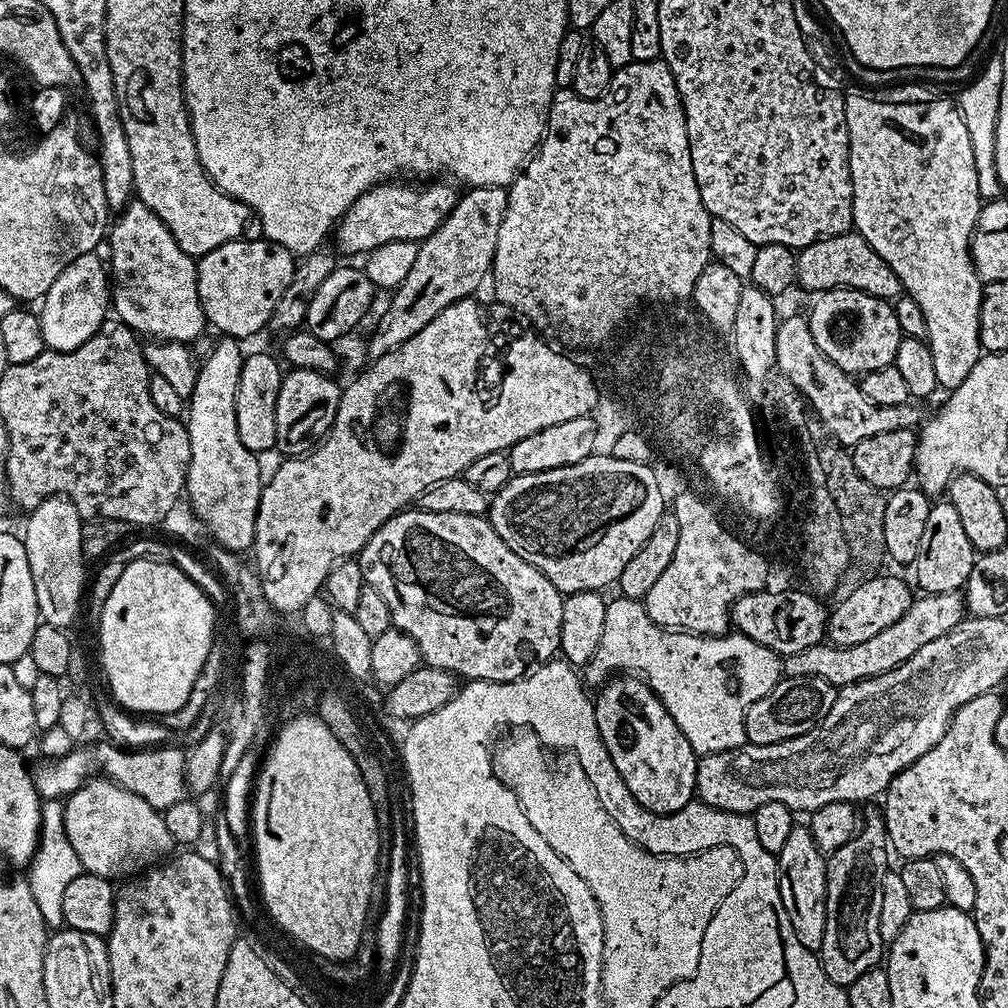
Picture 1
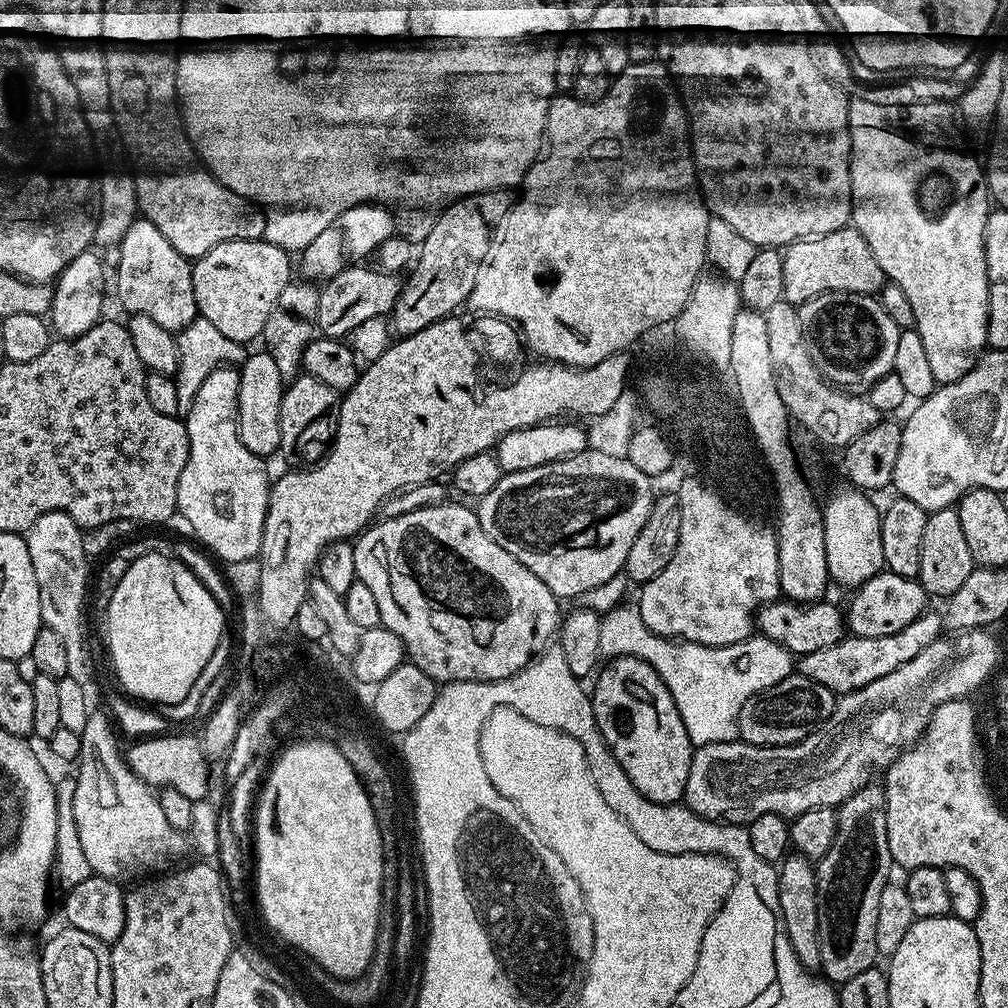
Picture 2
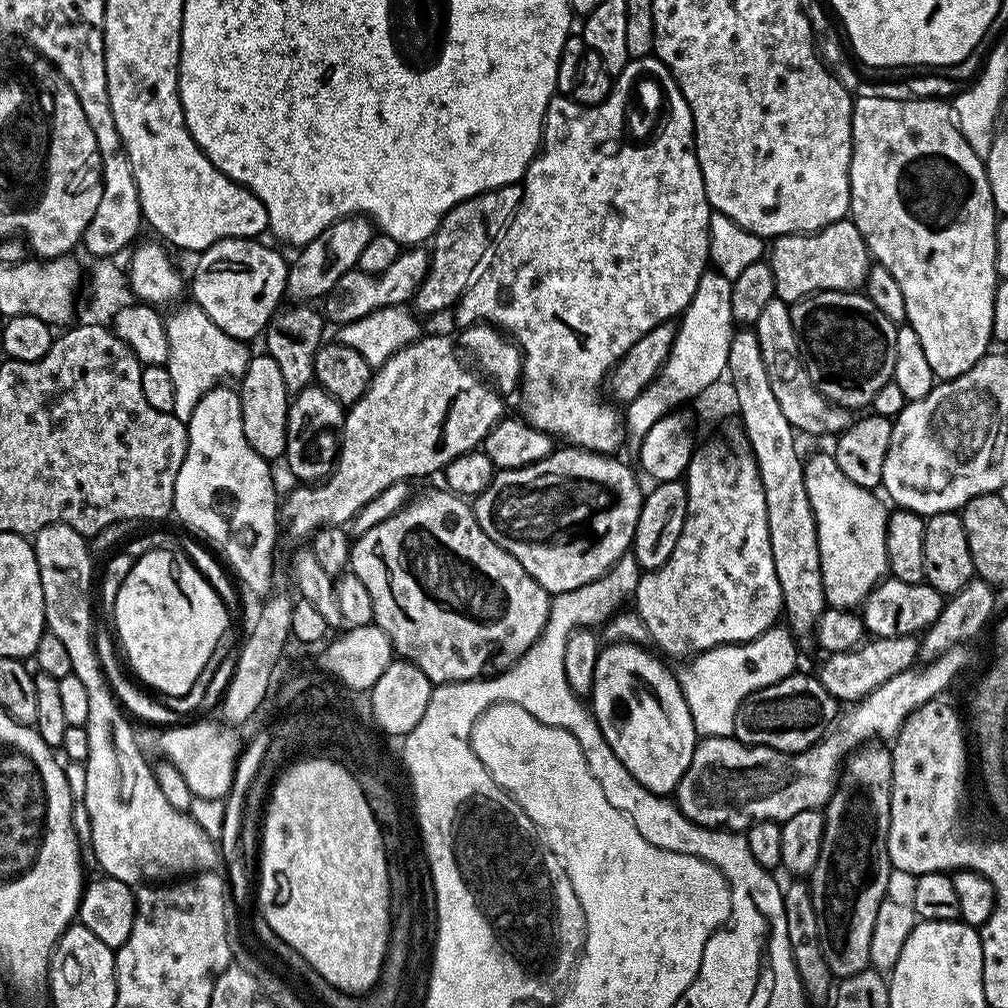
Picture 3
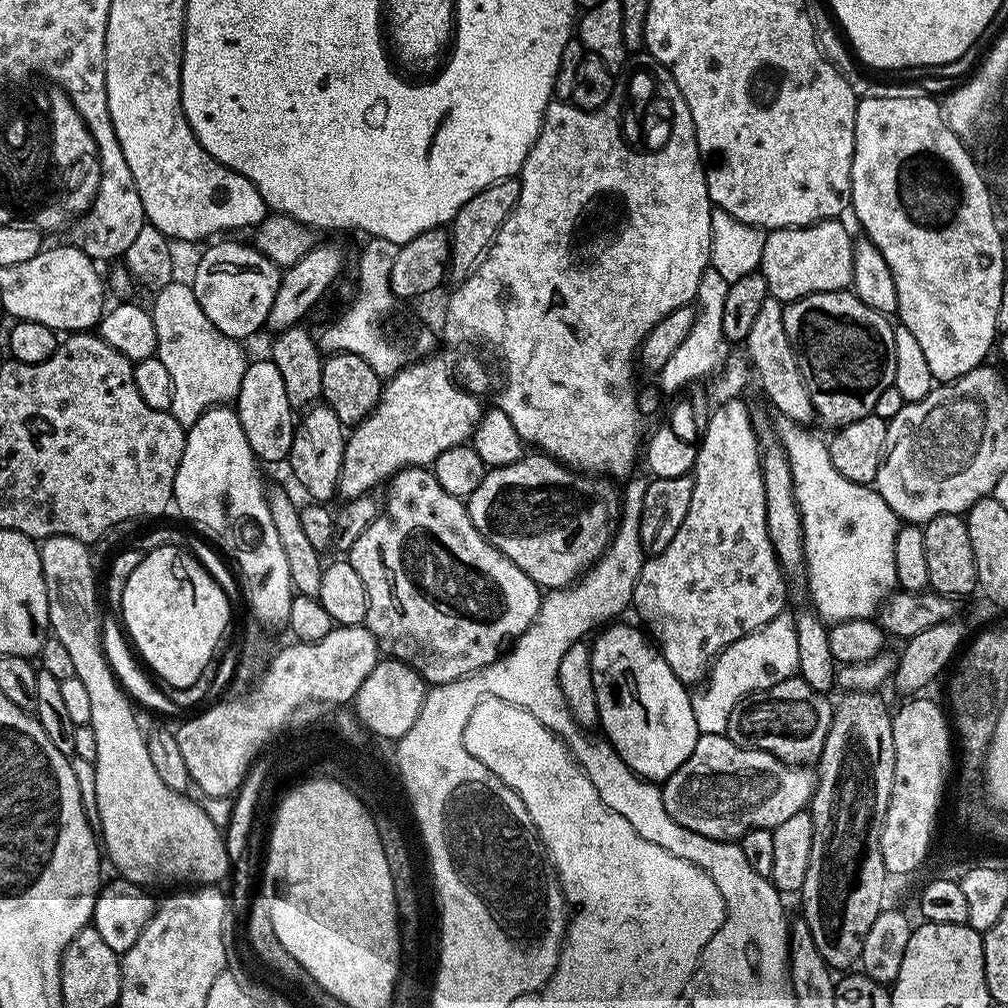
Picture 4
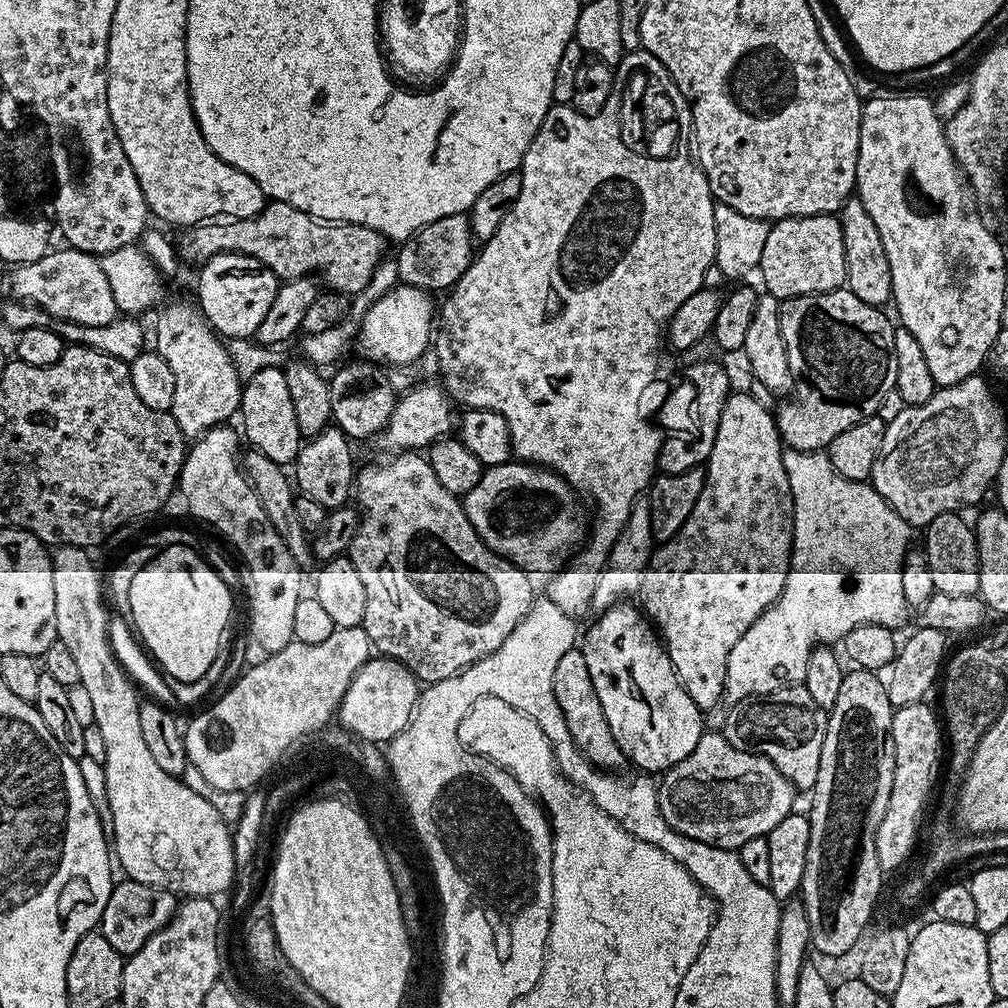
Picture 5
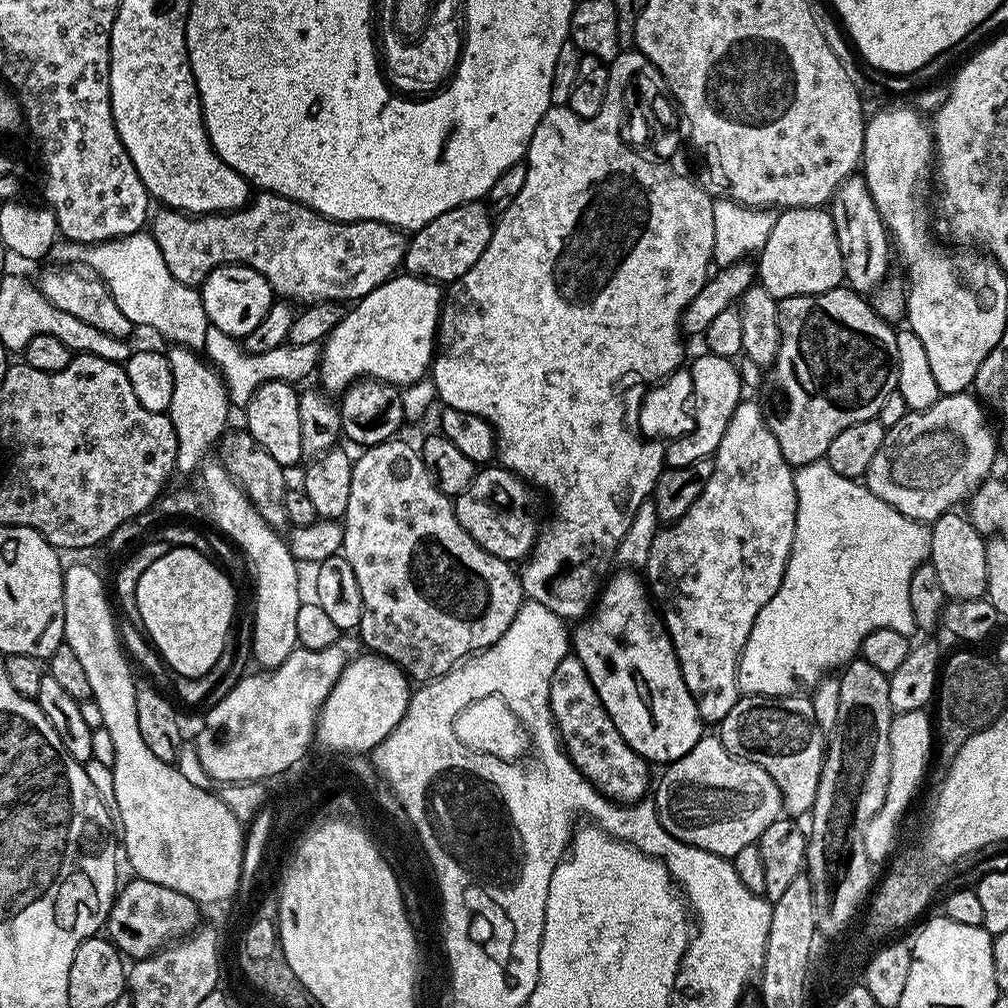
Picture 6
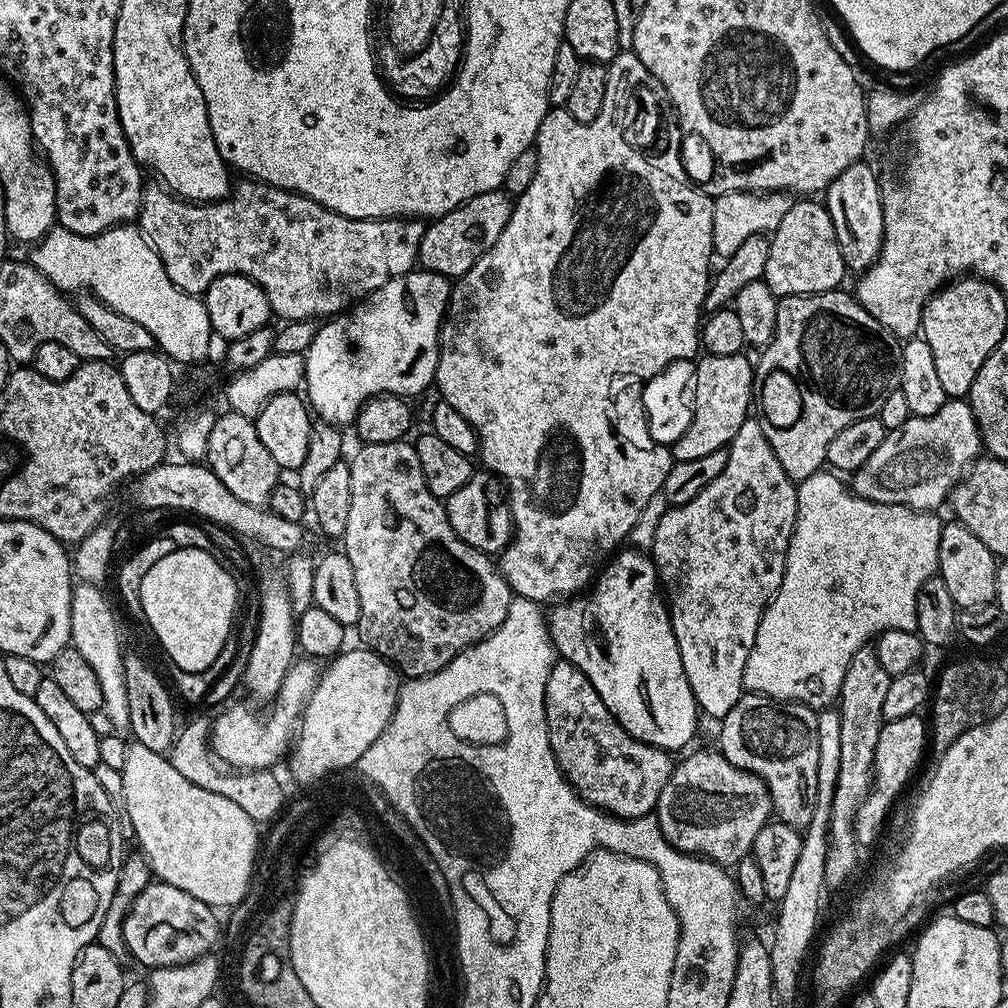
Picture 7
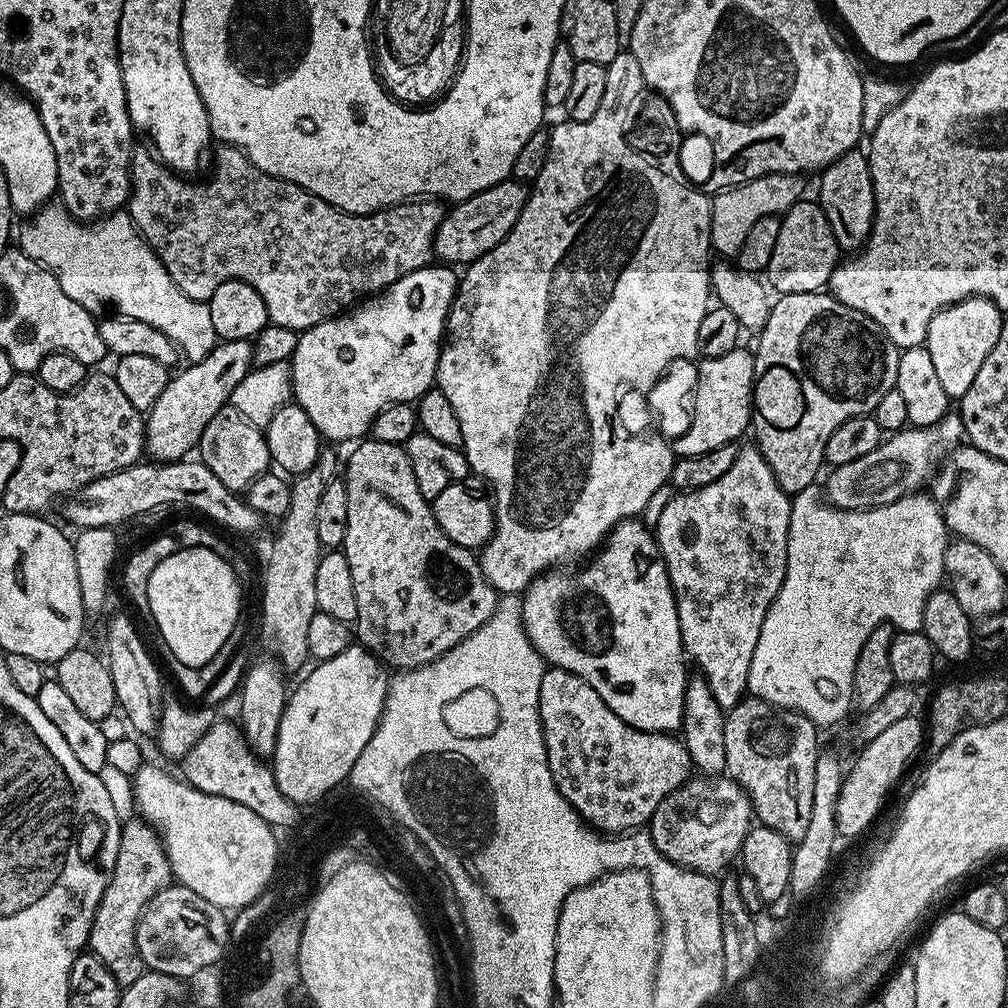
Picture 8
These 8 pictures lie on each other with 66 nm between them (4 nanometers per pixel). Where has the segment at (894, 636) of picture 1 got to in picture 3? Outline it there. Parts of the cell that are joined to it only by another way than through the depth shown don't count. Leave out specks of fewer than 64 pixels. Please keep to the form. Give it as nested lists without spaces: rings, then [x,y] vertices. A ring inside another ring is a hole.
[[[914,636],[872,638],[848,652],[833,652],[823,657],[818,679],[832,696],[833,701],[855,702],[870,695],[882,682],[890,682],[898,674],[907,672],[918,658],[918,640]]]

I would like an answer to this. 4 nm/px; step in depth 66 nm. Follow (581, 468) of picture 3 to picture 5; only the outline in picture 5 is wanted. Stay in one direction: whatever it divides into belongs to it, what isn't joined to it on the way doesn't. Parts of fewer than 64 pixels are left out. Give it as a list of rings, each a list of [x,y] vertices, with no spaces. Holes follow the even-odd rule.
[[[509,462],[506,464],[499,464],[493,468],[485,467],[482,478],[478,478],[478,486],[474,486],[474,490],[470,490],[464,497],[462,503],[464,506],[464,513],[470,518],[470,522],[474,526],[474,530],[484,540],[484,545],[487,548],[492,548],[499,556],[504,556],[511,562],[516,564],[519,568],[523,568],[529,574],[535,572],[544,572],[543,574],[551,574],[561,567],[581,547],[582,541],[586,536],[586,520],[584,524],[584,512],[576,505],[578,499],[577,493],[569,484],[558,475],[557,472],[552,472],[549,468],[541,468],[523,462]]]

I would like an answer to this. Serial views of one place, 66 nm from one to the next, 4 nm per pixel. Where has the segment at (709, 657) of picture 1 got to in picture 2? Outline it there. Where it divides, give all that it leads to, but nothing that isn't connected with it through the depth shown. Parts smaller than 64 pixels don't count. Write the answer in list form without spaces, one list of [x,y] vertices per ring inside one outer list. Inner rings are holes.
[[[617,606],[603,613],[600,621],[602,635],[598,641],[601,657],[637,656],[654,666],[662,682],[666,682],[674,698],[674,706],[678,706],[678,714],[693,745],[737,739],[740,727],[736,720],[744,703],[793,675],[793,653],[764,636],[753,634],[737,644],[707,648],[705,644],[689,644],[654,634],[650,626],[642,622],[639,607],[624,607]]]

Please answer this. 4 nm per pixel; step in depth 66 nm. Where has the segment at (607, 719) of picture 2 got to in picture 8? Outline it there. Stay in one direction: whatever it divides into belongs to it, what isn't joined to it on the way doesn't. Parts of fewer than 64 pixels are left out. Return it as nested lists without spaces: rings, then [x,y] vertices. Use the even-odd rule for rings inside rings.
[[[631,518],[616,525],[581,572],[545,570],[531,580],[522,593],[520,620],[540,657],[551,667],[578,674],[578,678],[590,682],[602,702],[606,702],[622,722],[643,732],[672,734],[684,719],[684,688],[688,684],[684,672],[686,653],[680,640],[678,610],[668,571],[653,529],[642,521]]]

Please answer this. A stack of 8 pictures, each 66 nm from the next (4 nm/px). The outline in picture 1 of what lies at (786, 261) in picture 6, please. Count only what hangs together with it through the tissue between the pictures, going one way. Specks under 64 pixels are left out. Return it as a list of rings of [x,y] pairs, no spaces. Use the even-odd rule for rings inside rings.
[[[849,230],[814,242],[796,252],[796,284],[811,294],[827,292],[830,288],[853,288],[880,300],[895,301],[901,295],[900,279],[860,233]]]

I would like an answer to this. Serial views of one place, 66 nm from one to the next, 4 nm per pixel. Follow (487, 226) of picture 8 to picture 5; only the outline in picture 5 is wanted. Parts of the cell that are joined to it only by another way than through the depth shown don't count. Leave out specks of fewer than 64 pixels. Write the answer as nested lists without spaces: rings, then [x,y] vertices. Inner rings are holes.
[[[450,214],[450,218],[438,218],[438,222],[430,222],[430,226],[399,245],[400,253],[395,253],[394,256],[399,283],[423,288],[429,294],[451,289],[472,265],[472,244],[474,245],[472,225],[467,215]]]

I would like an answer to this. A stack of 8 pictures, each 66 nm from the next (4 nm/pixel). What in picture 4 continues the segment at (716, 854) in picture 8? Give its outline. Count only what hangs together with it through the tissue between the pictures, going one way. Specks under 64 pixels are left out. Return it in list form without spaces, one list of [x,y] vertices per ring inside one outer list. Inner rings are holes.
[[[701,734],[690,754],[690,758],[686,758],[686,762],[682,762],[682,766],[678,766],[678,770],[674,770],[674,774],[670,774],[670,778],[663,781],[660,793],[662,794],[662,802],[666,806],[666,814],[670,814],[670,818],[674,818],[674,822],[678,822],[678,826],[686,826],[686,830],[694,830],[694,834],[706,834],[706,838],[736,842],[750,830],[755,828],[777,828],[782,822],[786,822],[786,818],[805,811],[812,803],[812,795],[816,793],[816,781],[818,779],[817,773],[813,769],[811,772],[810,769],[811,767],[808,766],[787,764],[778,758],[774,758],[774,754],[766,754],[762,750],[738,746],[728,739],[727,735]]]

